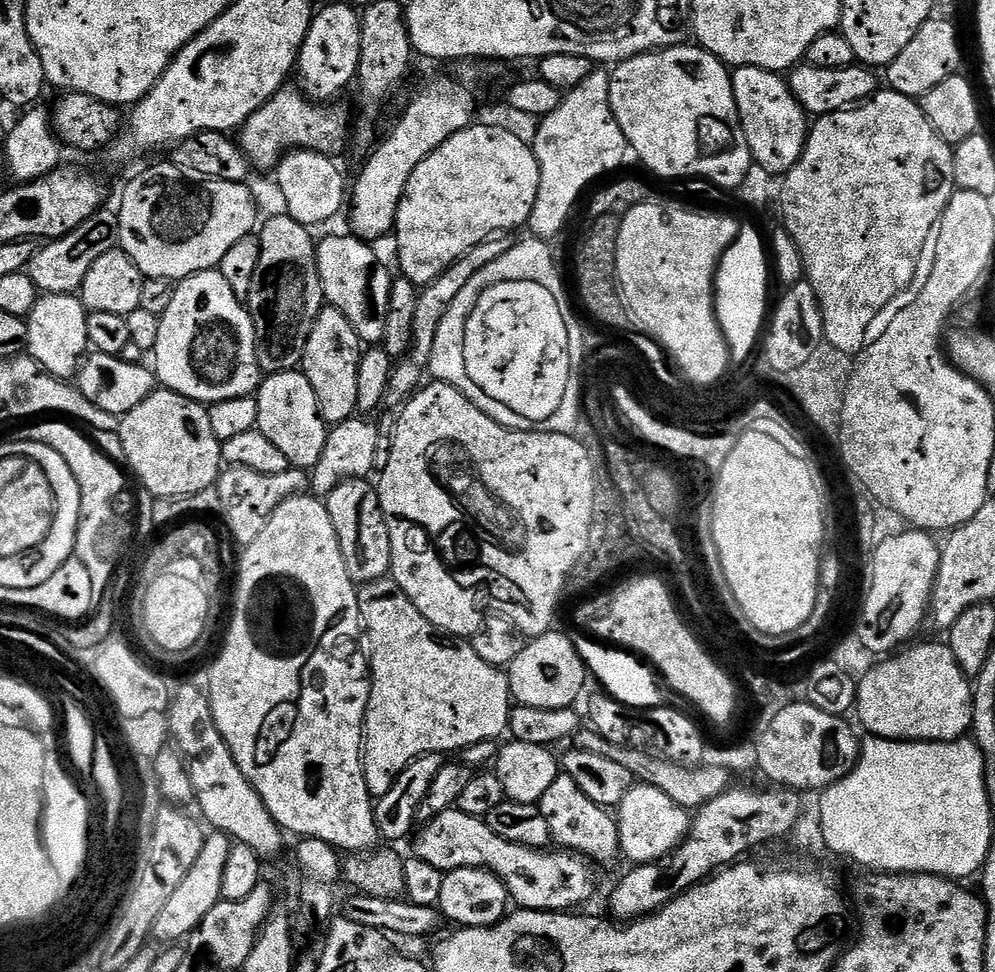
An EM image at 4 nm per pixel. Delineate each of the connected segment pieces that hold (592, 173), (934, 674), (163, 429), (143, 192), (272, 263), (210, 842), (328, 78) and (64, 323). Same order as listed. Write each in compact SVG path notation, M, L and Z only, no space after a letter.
M593 70L586 78L582 78L582 82L578 82L578 86L574 86L569 92L563 93L560 104L546 117L543 117L539 121L540 124L536 128L536 137L531 137L530 143L532 145L532 153L538 158L540 163L540 185L538 186L538 198L534 202L534 210L530 214L528 219L527 227L532 228L531 235L533 237L539 238L545 242L551 241L551 236L556 236L564 228L564 223L568 220L568 215L572 212L572 207L576 204L576 199L584 192L584 187L587 184L592 184L596 179L599 178L603 172L612 172L620 163L624 160L624 152L629 151L628 139L622 134L622 126L618 126L618 122L614 118L612 113L612 107L610 106L610 75L604 70Z
M947 643L915 644L881 659L884 660L881 664L859 677L854 712L860 715L861 726L865 733L881 736L883 740L950 742L967 737L972 727L972 680L958 666L958 658L954 658Z
M157 387L146 399L138 402L138 406L134 406L134 410L130 410L120 417L118 435L126 464L132 467L133 474L140 479L142 486L140 488L153 498L164 497L170 501L175 501L176 496L191 498L200 491L213 487L220 478L222 441L216 437L214 430L210 427L208 408L199 404L197 400L191 400L182 394L172 392L169 388Z
M175 162L156 164L140 172L124 188L120 196L120 243L125 254L138 266L140 273L147 277L166 278L179 282L199 272L219 269L222 258L241 238L253 235L257 227L256 200L247 183L235 184L221 180L192 182L187 188L180 184L182 173Z
M287 214L272 216L258 228L260 257L246 301L256 331L256 353L264 374L301 367L310 330L326 301L316 265L317 241L307 227Z
M213 831L205 835L202 854L198 854L198 862L194 862L190 874L182 878L178 890L170 894L166 906L162 906L162 914L158 914L158 922L154 922L152 936L160 939L161 945L172 946L191 936L193 930L202 922L202 918L206 918L206 914L214 910L214 906L221 900L222 874L226 871L226 860L230 858L232 846L233 841L221 832Z
M328 4L317 11L312 25L300 47L298 76L305 96L317 102L332 102L336 95L357 79L360 70L361 13L355 12L348 4Z
M41 295L36 301L34 310L26 318L28 322L27 355L31 356L33 360L37 360L40 367L49 372L51 376L57 376L65 382L71 381L77 375L90 348L86 334L88 314L89 311L80 301L79 295Z

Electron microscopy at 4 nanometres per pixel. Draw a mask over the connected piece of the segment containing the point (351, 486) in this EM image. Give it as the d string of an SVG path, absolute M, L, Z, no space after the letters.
M368 478L347 480L327 496L326 503L330 522L334 522L334 530L342 546L342 558L346 558L346 570L350 578L358 586L385 579L392 570L392 547L377 485Z

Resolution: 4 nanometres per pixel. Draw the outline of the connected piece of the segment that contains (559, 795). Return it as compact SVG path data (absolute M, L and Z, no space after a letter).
M563 774L557 776L556 781L550 785L550 790L542 794L538 807L542 818L546 818L546 826L550 826L553 845L577 852L580 856L587 856L600 866L605 866L604 864L610 863L615 856L621 855L620 835L615 815L609 809L590 802L590 798L586 798L582 790L578 790L578 786L570 782L568 776Z

